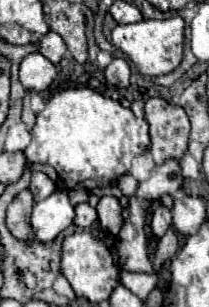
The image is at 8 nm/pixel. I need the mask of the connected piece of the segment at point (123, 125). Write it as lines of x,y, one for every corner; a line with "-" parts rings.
72,88
56,92
46,108
36,114
32,142
24,154
28,164
50,164
68,188
92,190
114,184
118,176
130,172
132,158
146,152
148,144
150,136
144,118
136,118
130,108
104,98
90,88

